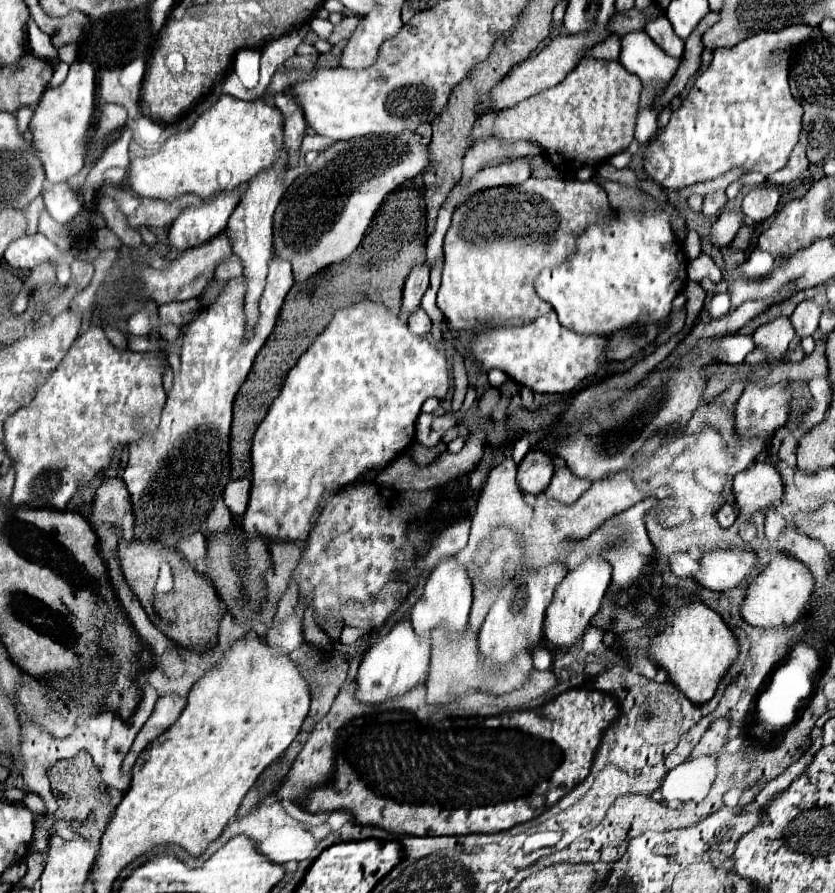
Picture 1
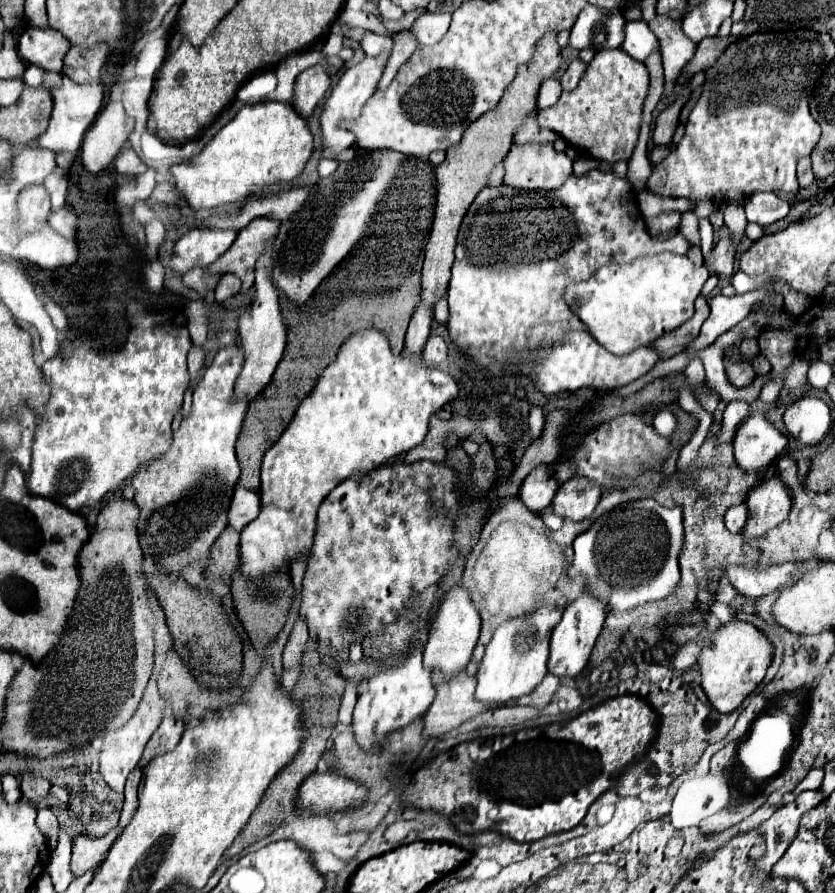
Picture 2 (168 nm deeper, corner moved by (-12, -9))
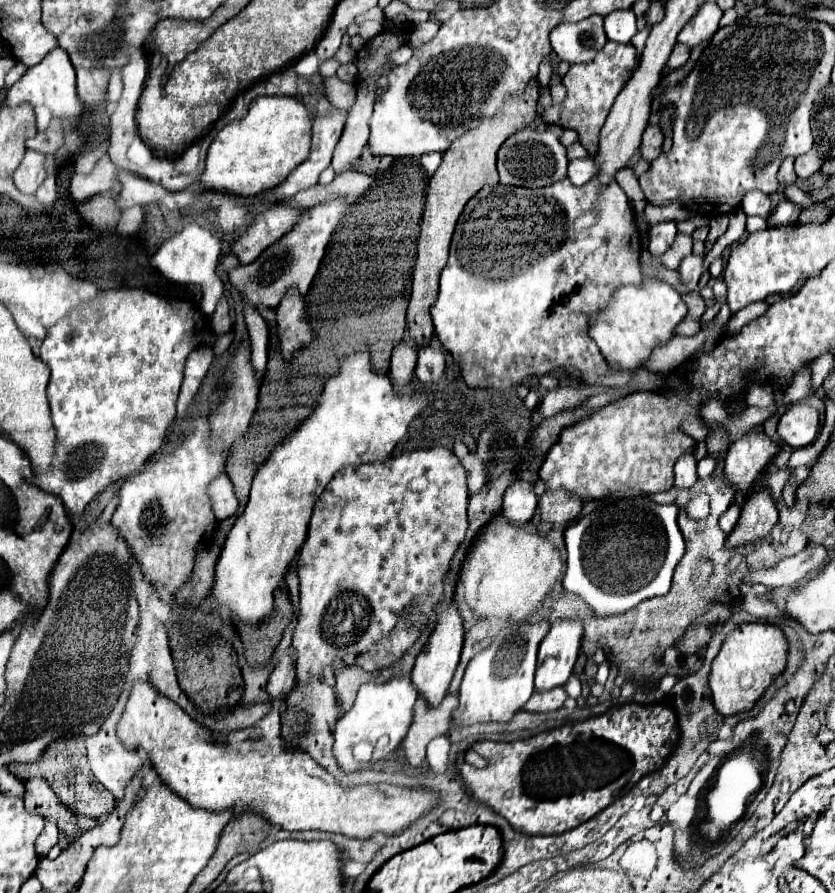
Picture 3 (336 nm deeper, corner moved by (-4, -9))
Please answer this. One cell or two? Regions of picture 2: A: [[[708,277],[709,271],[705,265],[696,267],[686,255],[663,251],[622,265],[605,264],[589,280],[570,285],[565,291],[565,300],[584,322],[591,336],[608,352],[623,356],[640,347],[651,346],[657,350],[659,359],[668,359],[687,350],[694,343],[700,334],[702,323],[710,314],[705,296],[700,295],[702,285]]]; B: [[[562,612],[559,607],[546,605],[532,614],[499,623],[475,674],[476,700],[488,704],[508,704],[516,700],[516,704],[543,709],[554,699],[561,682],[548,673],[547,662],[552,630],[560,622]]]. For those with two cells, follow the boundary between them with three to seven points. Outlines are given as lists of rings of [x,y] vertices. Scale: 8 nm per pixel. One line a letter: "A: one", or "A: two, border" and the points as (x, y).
A: two, border (699, 294), (695, 298), (694, 311), (691, 316), (670, 331), (662, 334), (650, 345)
B: two, border (548, 673), (529, 693), (515, 699)

